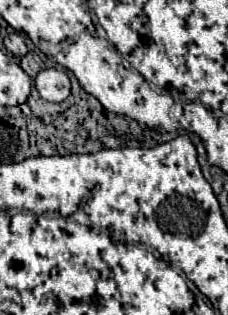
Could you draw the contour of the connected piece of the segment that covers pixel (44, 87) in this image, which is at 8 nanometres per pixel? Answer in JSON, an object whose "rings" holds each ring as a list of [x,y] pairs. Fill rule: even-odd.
{"rings":[[[44,69],[34,79],[42,99],[62,103],[70,95],[70,79],[62,69]]]}

